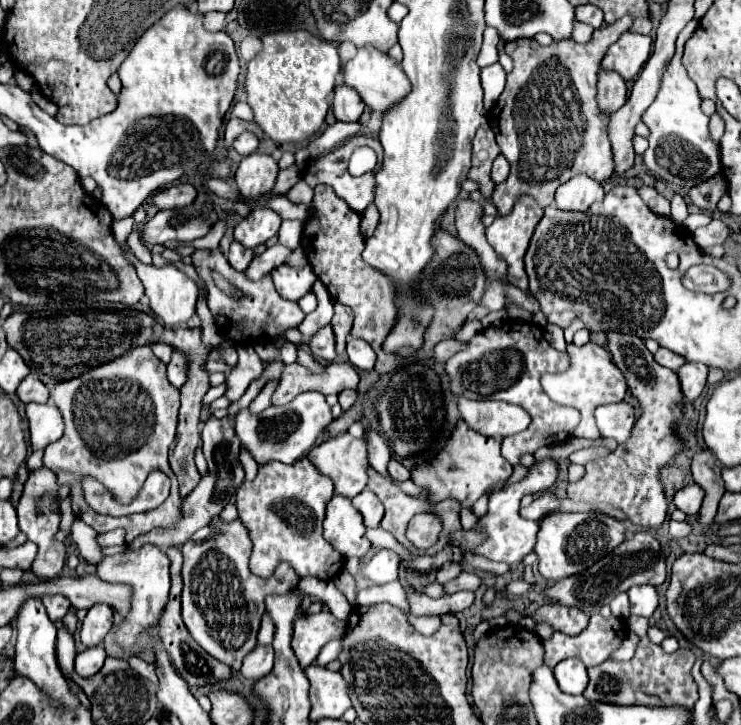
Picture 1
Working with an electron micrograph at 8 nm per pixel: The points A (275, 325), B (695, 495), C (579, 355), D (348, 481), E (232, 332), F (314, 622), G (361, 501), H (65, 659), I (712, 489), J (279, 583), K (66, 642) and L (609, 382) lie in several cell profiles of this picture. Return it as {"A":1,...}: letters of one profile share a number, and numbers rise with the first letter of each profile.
{"A":1,"B":2,"C":3,"D":4,"E":1,"F":5,"G":6,"H":7,"I":8,"J":9,"K":7,"L":3}

